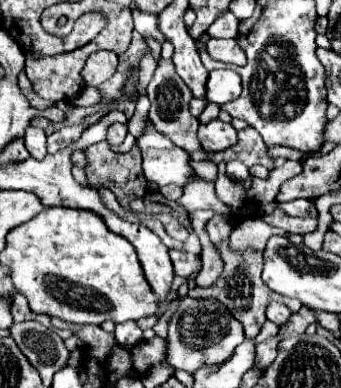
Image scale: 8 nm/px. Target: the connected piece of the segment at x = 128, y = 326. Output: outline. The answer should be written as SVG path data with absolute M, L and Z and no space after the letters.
M129 320L115 326L115 338L121 346L135 346L143 340L143 330L137 326L135 320Z

